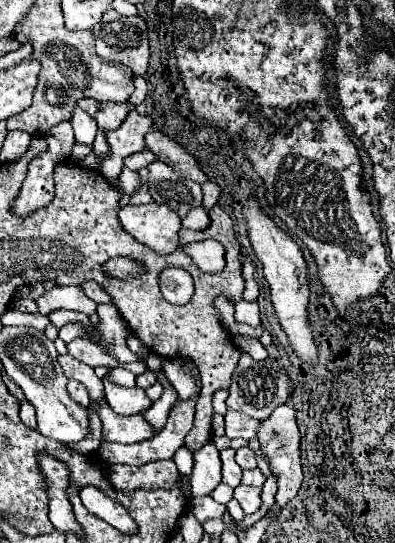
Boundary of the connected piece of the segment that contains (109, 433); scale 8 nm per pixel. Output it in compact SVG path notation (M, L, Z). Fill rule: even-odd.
M91 400L89 410L95 410L99 420L103 422L103 438L109 442L139 442L145 438L151 438L153 432L147 428L145 420L135 414L135 416L121 416L111 410L107 400Z

